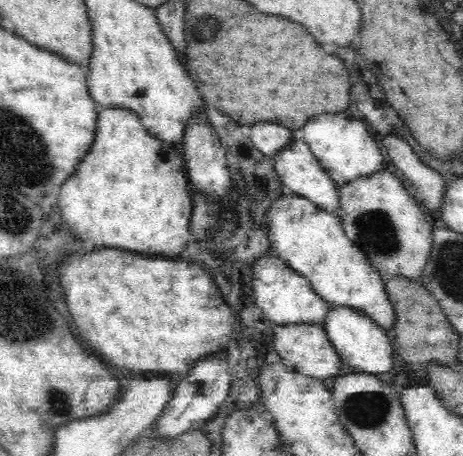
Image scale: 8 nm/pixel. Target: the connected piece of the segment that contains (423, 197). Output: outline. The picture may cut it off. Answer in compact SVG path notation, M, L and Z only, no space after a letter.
M395 134L381 138L391 162L403 172L407 182L417 191L419 203L426 210L438 210L445 186L444 175L426 165L412 146Z

